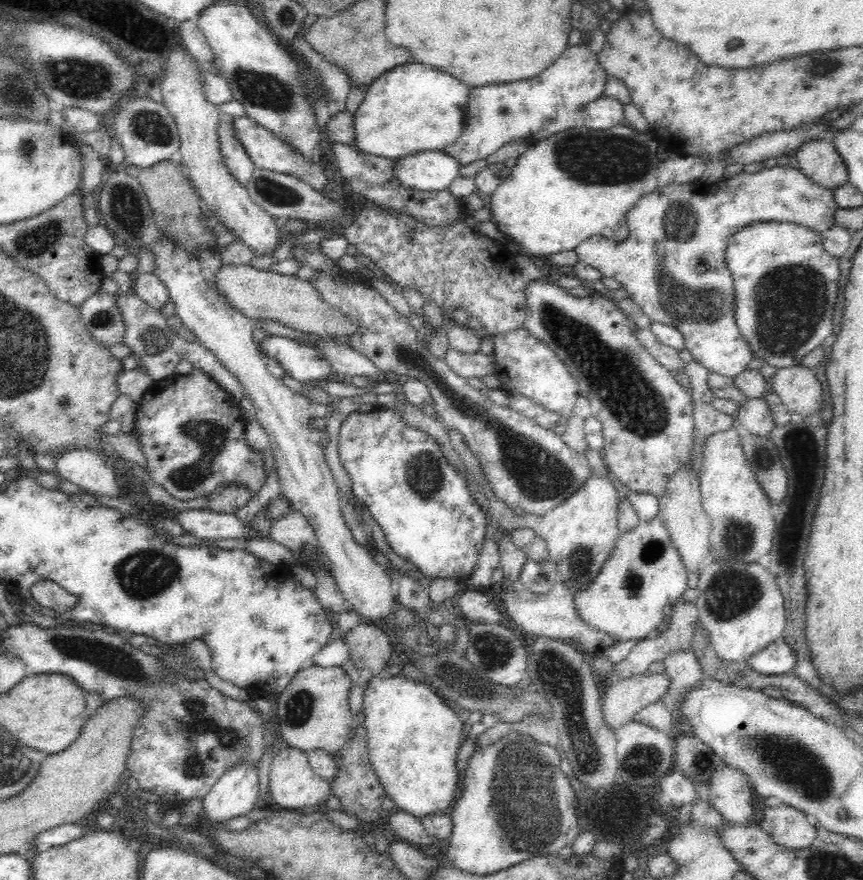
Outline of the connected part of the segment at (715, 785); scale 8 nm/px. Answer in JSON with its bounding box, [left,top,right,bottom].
[709,765,753,825]

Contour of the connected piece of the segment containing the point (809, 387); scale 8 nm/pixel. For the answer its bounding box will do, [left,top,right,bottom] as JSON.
[768,367,823,417]

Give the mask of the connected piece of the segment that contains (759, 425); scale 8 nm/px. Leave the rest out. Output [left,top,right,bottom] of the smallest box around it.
[735,396,776,436]

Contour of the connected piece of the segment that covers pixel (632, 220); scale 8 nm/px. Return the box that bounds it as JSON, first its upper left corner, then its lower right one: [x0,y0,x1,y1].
[575,166,838,378]

